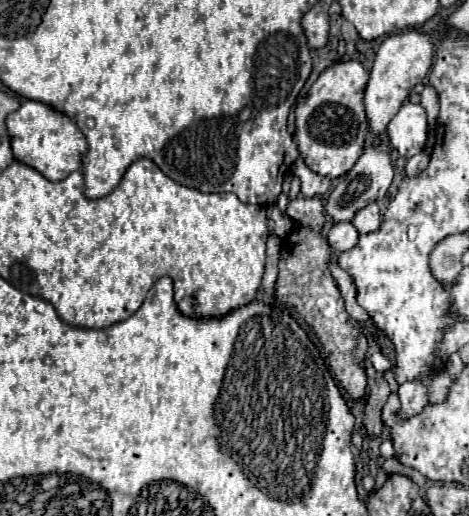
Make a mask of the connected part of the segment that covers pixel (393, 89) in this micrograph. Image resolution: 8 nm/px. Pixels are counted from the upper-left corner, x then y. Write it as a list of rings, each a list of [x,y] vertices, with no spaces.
[[[416,29],[398,31],[394,35],[388,35],[382,45],[376,51],[376,59],[370,71],[370,79],[364,93],[364,107],[366,107],[366,119],[370,125],[370,131],[380,137],[386,133],[386,127],[390,119],[398,113],[410,91],[420,83],[428,73],[432,65],[432,41],[430,35],[420,33]]]

